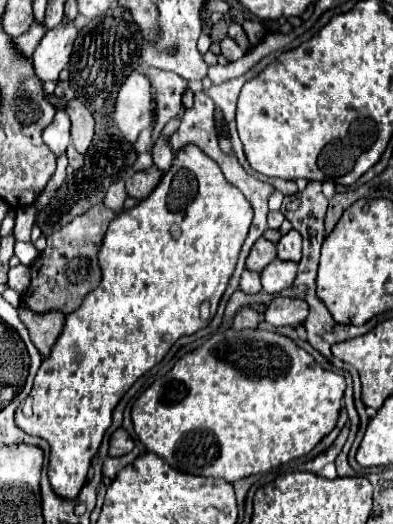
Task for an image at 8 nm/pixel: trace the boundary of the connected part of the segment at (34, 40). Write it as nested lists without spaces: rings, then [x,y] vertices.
[[[34,20],[34,22],[32,22],[32,28],[30,28],[24,36],[16,38],[16,44],[18,44],[20,52],[24,52],[24,56],[30,58],[32,52],[34,52],[34,48],[40,44],[44,32],[46,32],[46,30],[42,30],[42,24],[40,24],[38,20]]]

